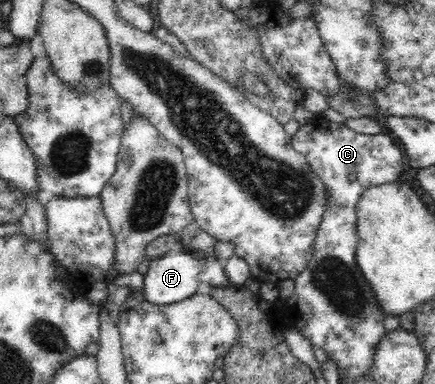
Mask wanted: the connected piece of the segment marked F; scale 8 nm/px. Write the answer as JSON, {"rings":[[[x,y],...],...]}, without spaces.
{"rings":[[[176,247],[163,257],[150,261],[148,270],[144,274],[144,298],[156,308],[162,308],[167,304],[175,304],[193,296],[201,284],[217,287],[230,286],[231,281],[223,266],[224,263],[216,259],[205,259]]]}

